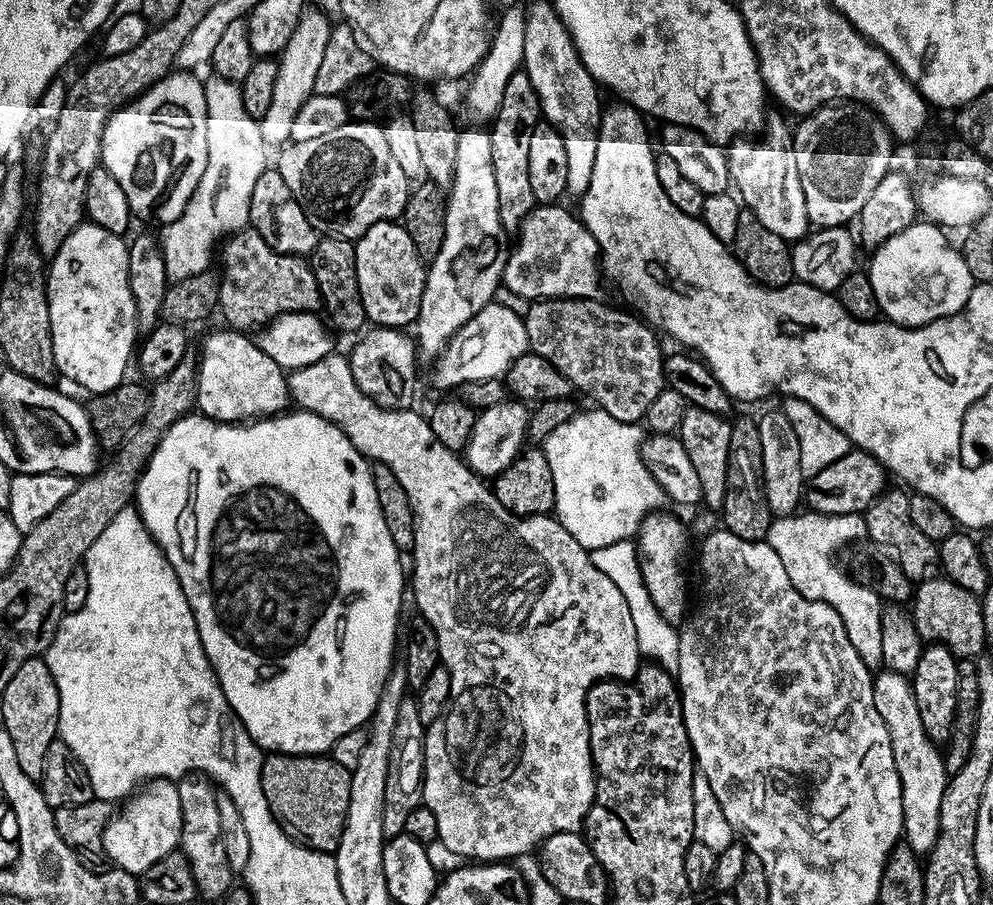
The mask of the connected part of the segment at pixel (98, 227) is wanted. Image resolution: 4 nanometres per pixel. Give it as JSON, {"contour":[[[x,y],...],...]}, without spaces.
{"contour":[[[79,224],[51,257],[46,272],[57,373],[81,384],[88,394],[109,392],[125,383],[124,371],[128,364],[130,368],[138,344],[136,303],[128,281],[128,244],[120,240],[101,224]]]}

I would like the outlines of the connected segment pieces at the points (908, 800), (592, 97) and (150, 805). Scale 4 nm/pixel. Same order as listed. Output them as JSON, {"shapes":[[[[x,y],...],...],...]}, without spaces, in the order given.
{"shapes":[[[[880,670],[875,673],[872,689],[874,690],[874,706],[878,709],[878,715],[882,718],[882,722],[886,722],[886,734],[890,734],[890,750],[894,750],[894,764],[898,770],[898,778],[902,786],[903,843],[918,854],[928,854],[932,851],[934,842],[938,842],[942,794],[946,790],[950,775],[949,769],[944,769],[945,757],[942,755],[941,749],[940,752],[936,749],[939,748],[937,741],[929,738],[926,726],[922,726],[922,714],[918,714],[918,702],[912,693],[909,677],[897,672]]],[[[544,2],[524,16],[522,70],[534,86],[534,94],[538,94],[541,117],[562,138],[562,146],[566,150],[567,195],[579,198],[590,186],[590,174],[594,174],[594,154],[600,137],[602,88],[586,70],[571,34],[551,3]]],[[[154,780],[145,783],[124,806],[125,808],[121,812],[119,809],[113,815],[104,831],[104,855],[109,861],[112,859],[111,863],[115,867],[121,868],[124,872],[139,874],[150,870],[150,866],[154,866],[154,862],[166,858],[166,854],[179,849],[182,834],[182,801],[178,799],[178,790],[173,781]]]]}

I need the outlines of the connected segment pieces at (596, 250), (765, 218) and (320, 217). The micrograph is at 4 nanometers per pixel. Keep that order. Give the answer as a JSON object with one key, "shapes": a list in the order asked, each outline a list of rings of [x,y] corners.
{"shapes":[[[[559,203],[537,206],[522,223],[508,253],[504,267],[503,287],[509,288],[525,302],[547,300],[549,297],[580,297],[597,299],[601,295],[602,265],[600,247],[581,222],[579,215],[560,208]]],[[[769,115],[762,125],[764,137],[761,140],[756,138],[737,138],[727,145],[726,155],[728,158],[728,175],[743,207],[753,212],[773,234],[778,234],[783,240],[797,242],[809,235],[810,225],[806,214],[806,194],[802,194],[802,182],[798,178],[798,162],[794,162],[794,150],[792,149],[793,129],[783,120],[783,115]]],[[[356,120],[338,126],[331,134],[322,138],[310,138],[306,142],[289,142],[279,149],[280,157],[274,164],[275,171],[282,174],[282,182],[290,186],[290,194],[302,206],[310,226],[320,236],[333,236],[353,242],[359,240],[374,222],[383,220],[399,221],[404,215],[408,201],[410,181],[390,154],[386,134],[380,124],[372,120]]]]}

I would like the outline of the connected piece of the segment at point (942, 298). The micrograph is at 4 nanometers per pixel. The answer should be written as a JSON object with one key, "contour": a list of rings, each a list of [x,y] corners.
{"contour":[[[917,222],[873,251],[876,253],[866,266],[866,273],[881,313],[891,323],[918,328],[964,310],[974,287],[974,277],[963,255],[957,249],[955,252],[944,236],[947,236],[945,229],[939,224]]]}

